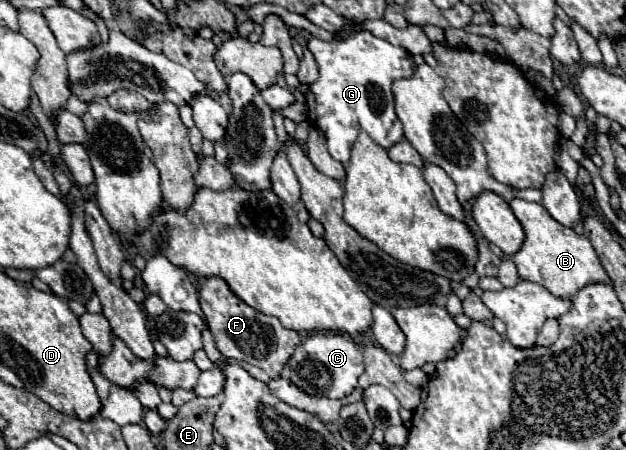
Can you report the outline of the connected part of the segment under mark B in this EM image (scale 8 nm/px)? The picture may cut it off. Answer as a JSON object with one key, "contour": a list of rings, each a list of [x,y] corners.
{"contour":[[[513,198],[509,200],[509,206],[525,232],[523,246],[513,254],[513,262],[523,280],[537,282],[545,286],[551,294],[561,298],[573,296],[587,284],[609,282],[609,276],[605,274],[591,242],[585,236],[577,234],[567,226],[561,226],[541,204]]]}

